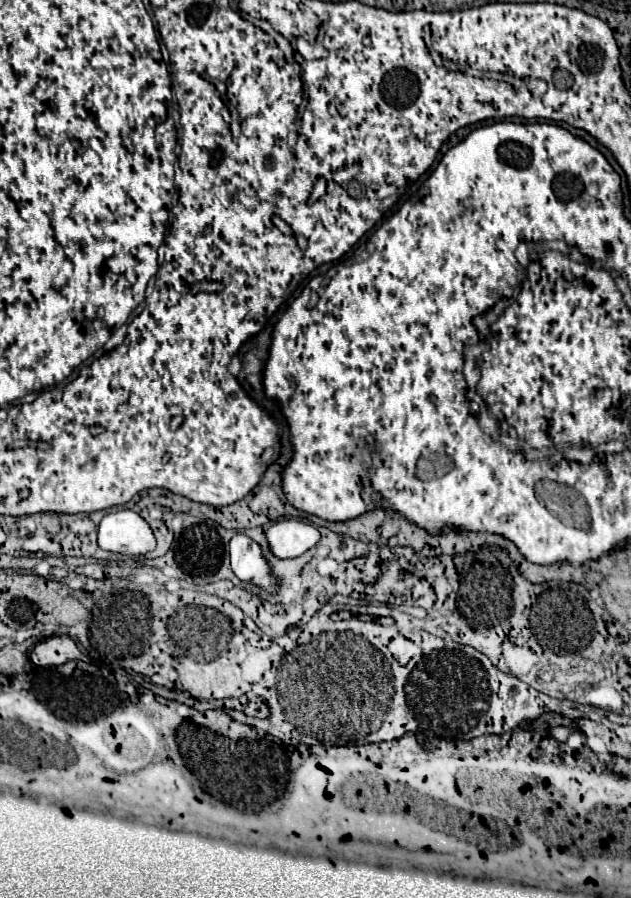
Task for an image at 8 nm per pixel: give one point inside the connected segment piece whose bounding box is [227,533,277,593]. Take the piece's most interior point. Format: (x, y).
(246, 560)

